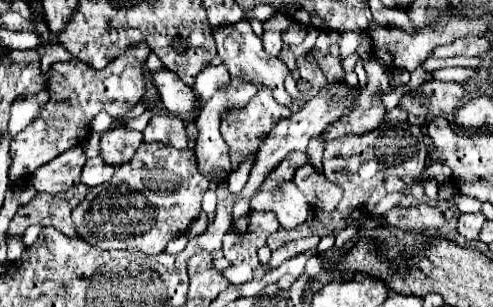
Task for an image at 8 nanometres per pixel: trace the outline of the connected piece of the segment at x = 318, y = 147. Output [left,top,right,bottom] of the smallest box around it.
[306,138,324,172]

